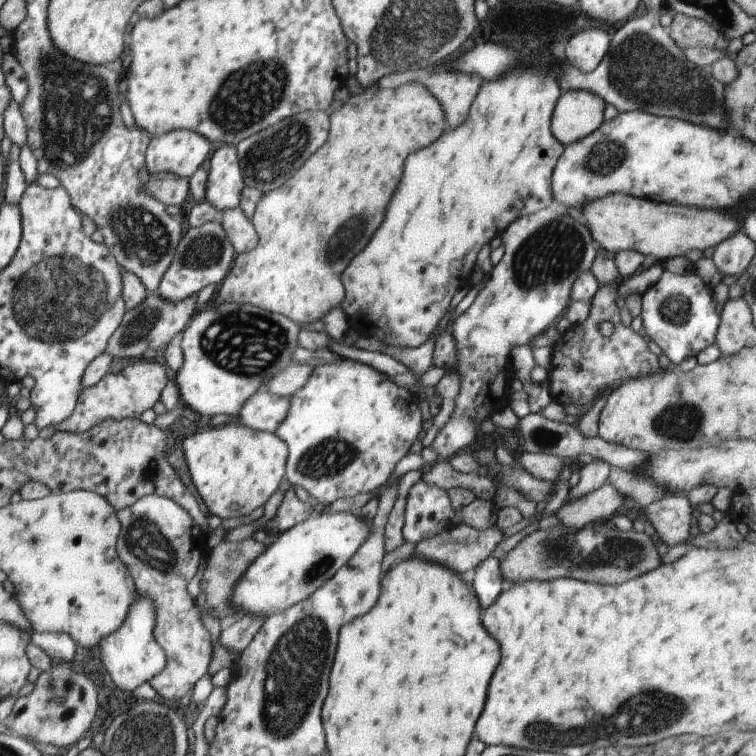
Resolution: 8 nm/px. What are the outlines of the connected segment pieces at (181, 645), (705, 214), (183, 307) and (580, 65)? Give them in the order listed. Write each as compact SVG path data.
M161 495L140 498L130 507L118 510L117 517L122 527L118 538L117 554L132 574L137 594L144 594L154 602L156 608L154 638L162 646L167 657L166 668L158 676L154 676L149 683L160 697L175 705L188 695L192 688L194 689L198 680L207 675L213 658L211 635L201 622L196 600L188 594L187 590L188 584L196 576L200 560L207 553L206 534L180 504Z
M622 193L586 202L581 209L592 238L603 252L632 250L657 263L682 257L691 250L706 252L712 247L716 248L720 242L743 228L739 227L737 217L729 215L727 210L682 208L676 204L655 202Z
M194 295L180 302L168 302L160 296L146 296L144 302L132 310L127 310L124 323L109 342L106 350L112 358L131 359L143 356L148 349L161 353L173 339L183 333L190 320L198 312L196 310L197 296Z
M583 30L564 46L564 60L580 72L592 72L602 63L610 44L611 38L604 30Z

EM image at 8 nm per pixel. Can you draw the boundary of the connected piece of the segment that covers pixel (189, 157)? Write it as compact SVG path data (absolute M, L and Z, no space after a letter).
M174 130L151 138L145 153L145 167L150 174L169 174L189 180L198 168L207 165L214 147L196 132Z

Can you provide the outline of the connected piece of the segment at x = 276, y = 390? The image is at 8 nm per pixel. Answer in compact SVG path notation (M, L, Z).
M292 364L286 370L274 374L266 384L262 384L261 391L272 392L278 396L292 396L308 382L314 370L316 367L308 364Z

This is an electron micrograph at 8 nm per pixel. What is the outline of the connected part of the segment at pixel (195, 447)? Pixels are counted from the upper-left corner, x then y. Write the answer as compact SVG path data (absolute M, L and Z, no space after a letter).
M225 423L186 438L184 458L209 515L239 518L264 507L285 479L286 442L275 433Z

